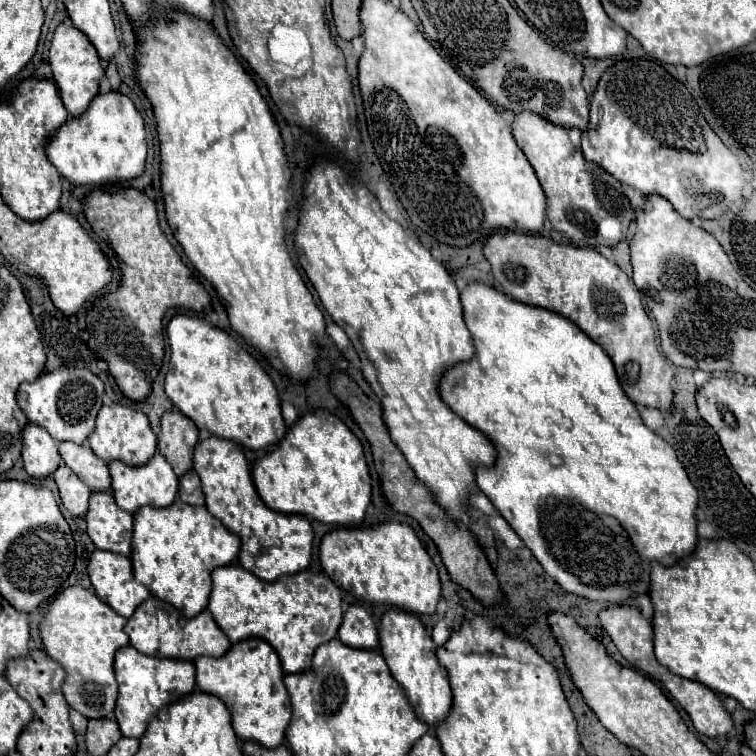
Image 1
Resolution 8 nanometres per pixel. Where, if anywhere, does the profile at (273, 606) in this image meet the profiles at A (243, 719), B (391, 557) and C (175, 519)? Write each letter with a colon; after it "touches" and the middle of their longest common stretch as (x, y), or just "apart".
A: touches (269, 645)
B: touches (332, 580)
C: touches (211, 580)

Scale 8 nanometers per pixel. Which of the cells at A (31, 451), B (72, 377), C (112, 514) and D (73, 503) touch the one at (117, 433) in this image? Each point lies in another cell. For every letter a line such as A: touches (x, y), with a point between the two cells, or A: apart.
A: apart
B: touches (94, 423)
C: apart
D: apart

